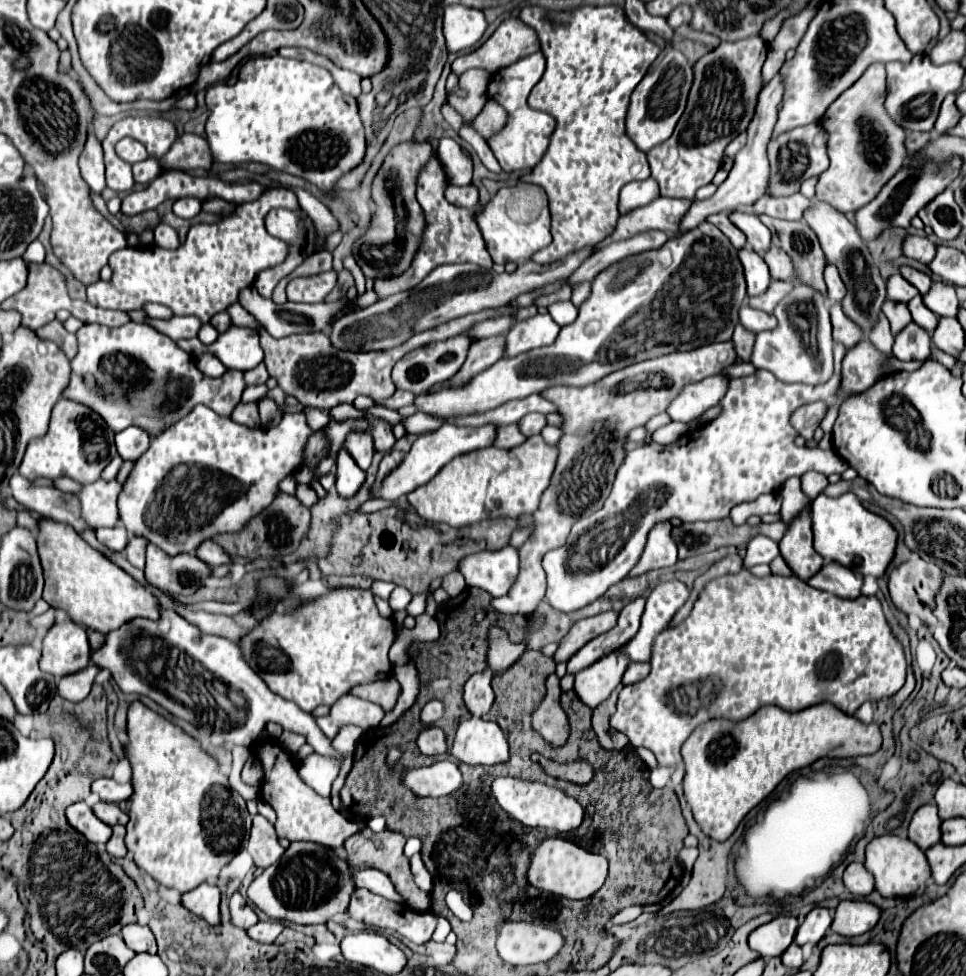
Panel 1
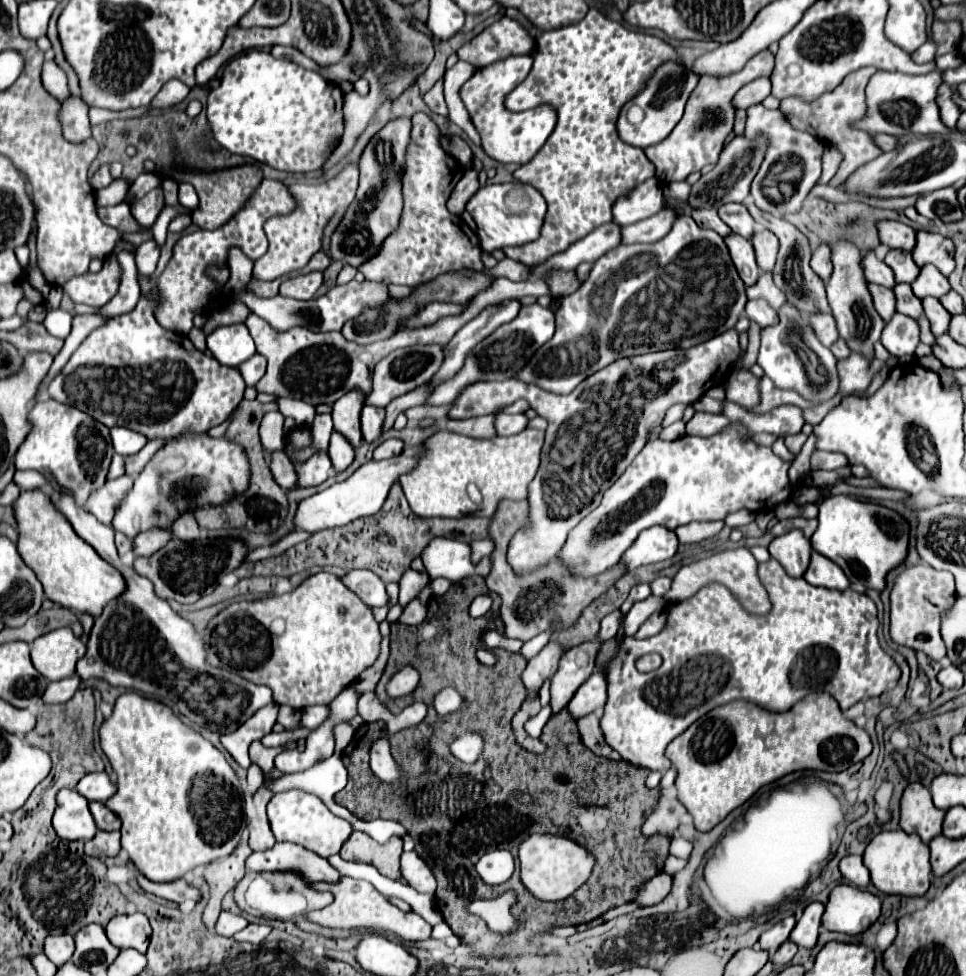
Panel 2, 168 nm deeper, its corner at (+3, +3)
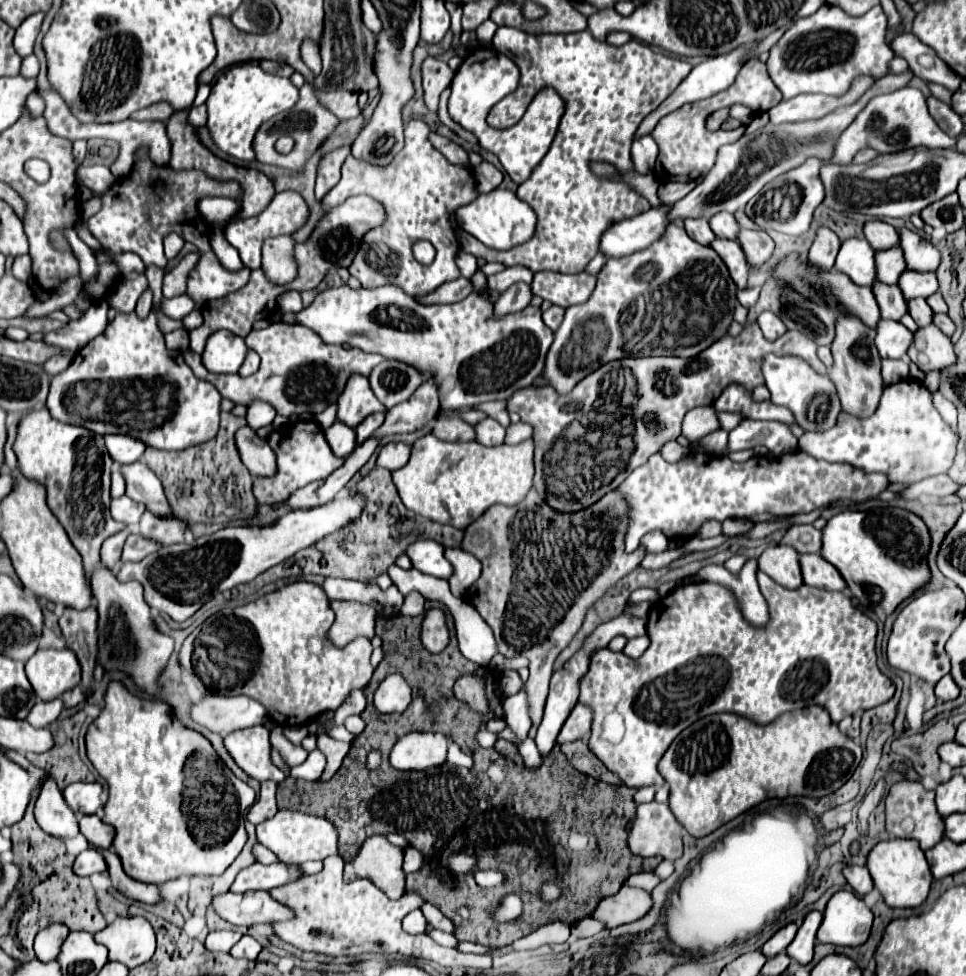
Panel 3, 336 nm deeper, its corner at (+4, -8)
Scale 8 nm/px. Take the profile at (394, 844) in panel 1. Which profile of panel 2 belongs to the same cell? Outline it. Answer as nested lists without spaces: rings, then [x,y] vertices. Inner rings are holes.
[[[353,832],[345,840],[339,854],[343,860],[373,864],[383,876],[401,880],[401,872],[399,872],[401,852],[403,852],[403,842],[399,836],[391,836],[389,842],[379,844],[365,832]]]

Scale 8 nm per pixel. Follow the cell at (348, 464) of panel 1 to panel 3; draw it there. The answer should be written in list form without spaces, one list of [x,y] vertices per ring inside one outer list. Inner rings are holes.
[[[336,421],[332,427],[324,429],[324,435],[326,435],[332,451],[338,457],[348,457],[358,445],[356,437],[354,437],[354,429],[348,425],[342,425],[340,421]]]

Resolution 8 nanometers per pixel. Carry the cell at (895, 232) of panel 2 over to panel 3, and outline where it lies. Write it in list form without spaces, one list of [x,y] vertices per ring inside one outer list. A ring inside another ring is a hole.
[[[868,221],[864,225],[864,237],[868,239],[868,243],[880,251],[880,249],[888,249],[898,245],[898,229],[894,229],[892,225],[884,223],[884,221]]]

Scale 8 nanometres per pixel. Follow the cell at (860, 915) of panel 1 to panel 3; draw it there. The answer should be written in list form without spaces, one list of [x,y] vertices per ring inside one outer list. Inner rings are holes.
[[[838,891],[826,905],[816,939],[832,945],[862,945],[870,935],[872,919],[872,911],[858,895],[852,891]]]

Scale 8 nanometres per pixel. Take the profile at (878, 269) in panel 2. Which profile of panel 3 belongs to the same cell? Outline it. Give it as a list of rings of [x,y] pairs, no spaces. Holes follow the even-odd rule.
[[[844,239],[834,263],[834,269],[848,275],[856,285],[872,285],[876,281],[874,249],[866,239]]]

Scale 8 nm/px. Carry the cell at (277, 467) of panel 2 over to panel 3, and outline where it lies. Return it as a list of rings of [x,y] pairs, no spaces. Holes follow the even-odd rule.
[[[240,427],[234,435],[238,453],[246,469],[256,477],[270,477],[276,473],[274,451],[266,445],[266,439],[258,437],[250,427]]]

